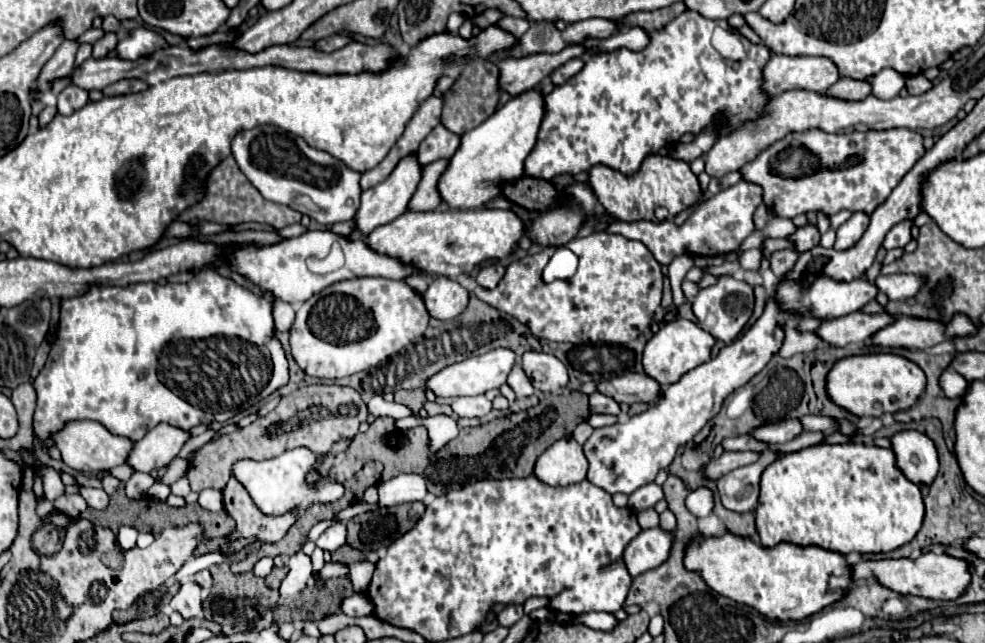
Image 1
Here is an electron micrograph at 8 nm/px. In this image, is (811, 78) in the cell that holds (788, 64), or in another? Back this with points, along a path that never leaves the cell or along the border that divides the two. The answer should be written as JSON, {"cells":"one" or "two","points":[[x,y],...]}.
{"cells":"one","points":[[807,71]]}

